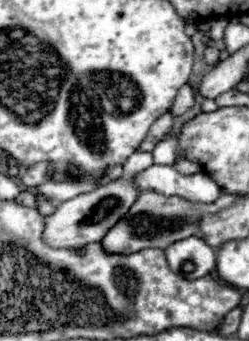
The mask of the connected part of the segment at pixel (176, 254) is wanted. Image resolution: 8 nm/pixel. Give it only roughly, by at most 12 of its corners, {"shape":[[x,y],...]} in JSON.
{"shape":[[200,238],[166,248],[174,274],[196,280],[216,266],[214,250]]}

